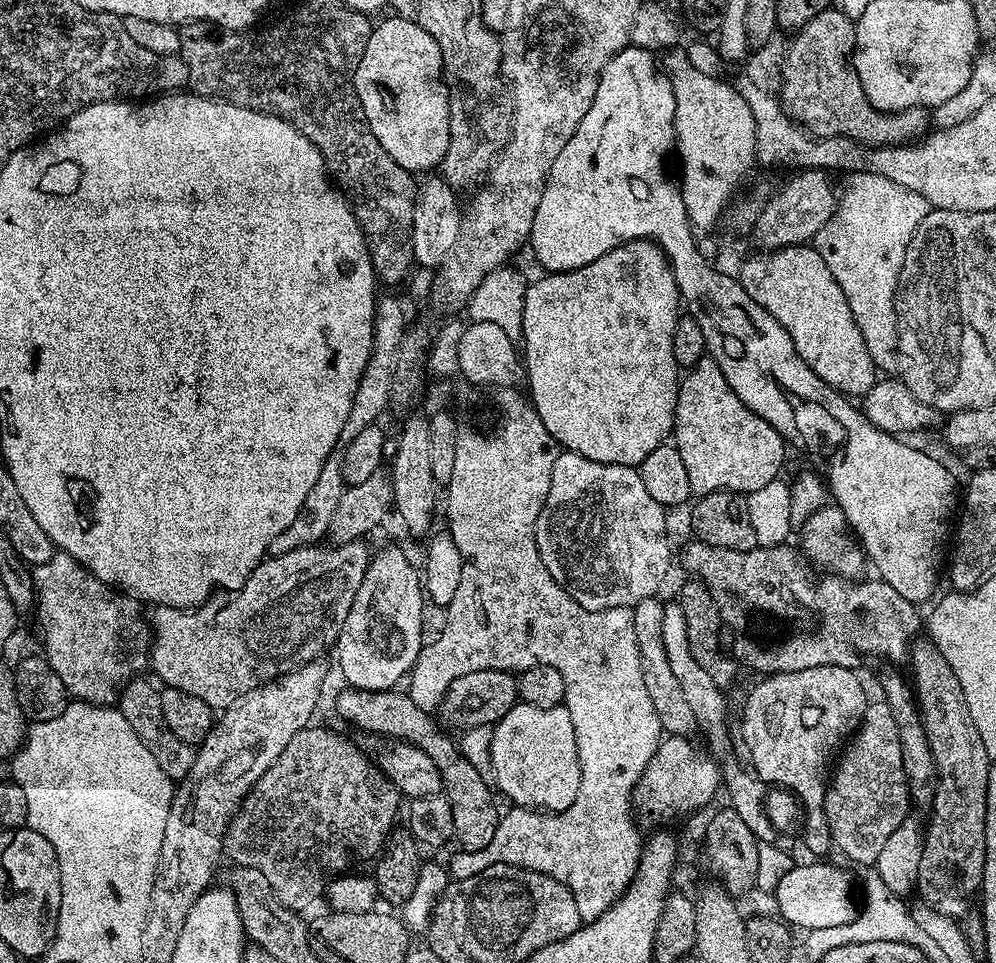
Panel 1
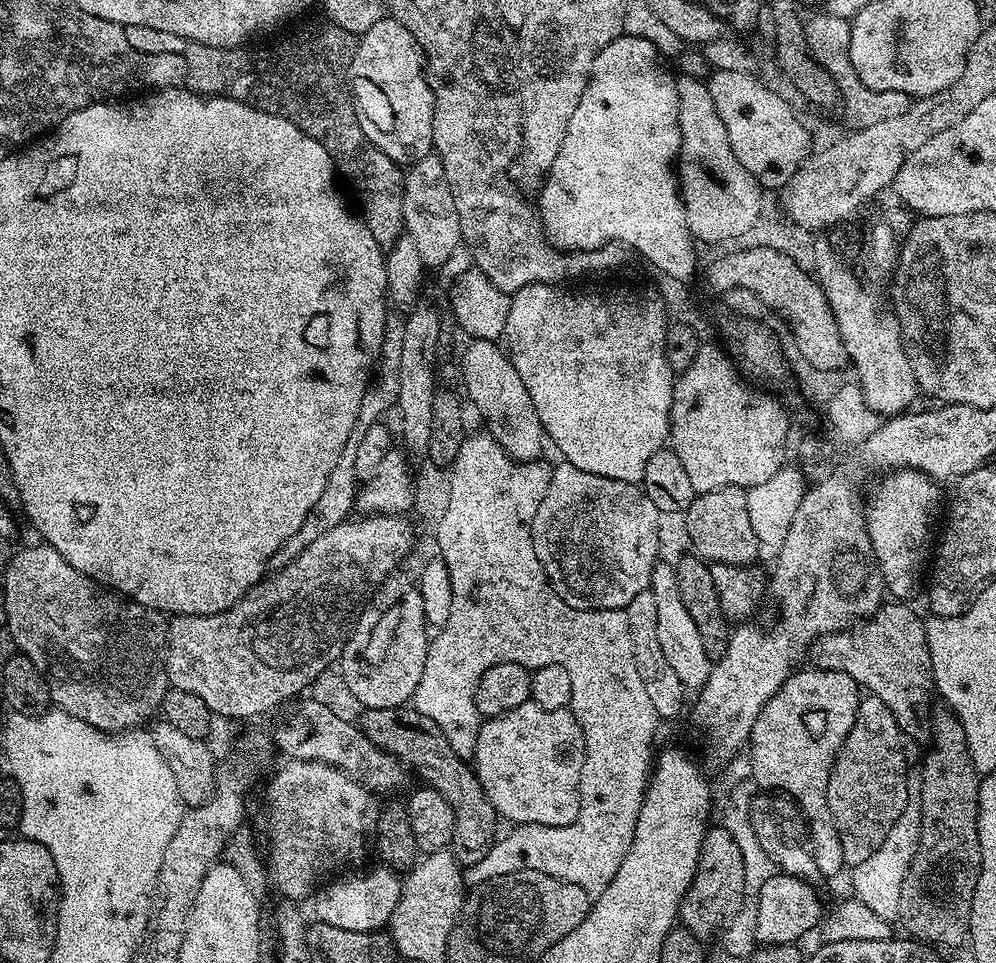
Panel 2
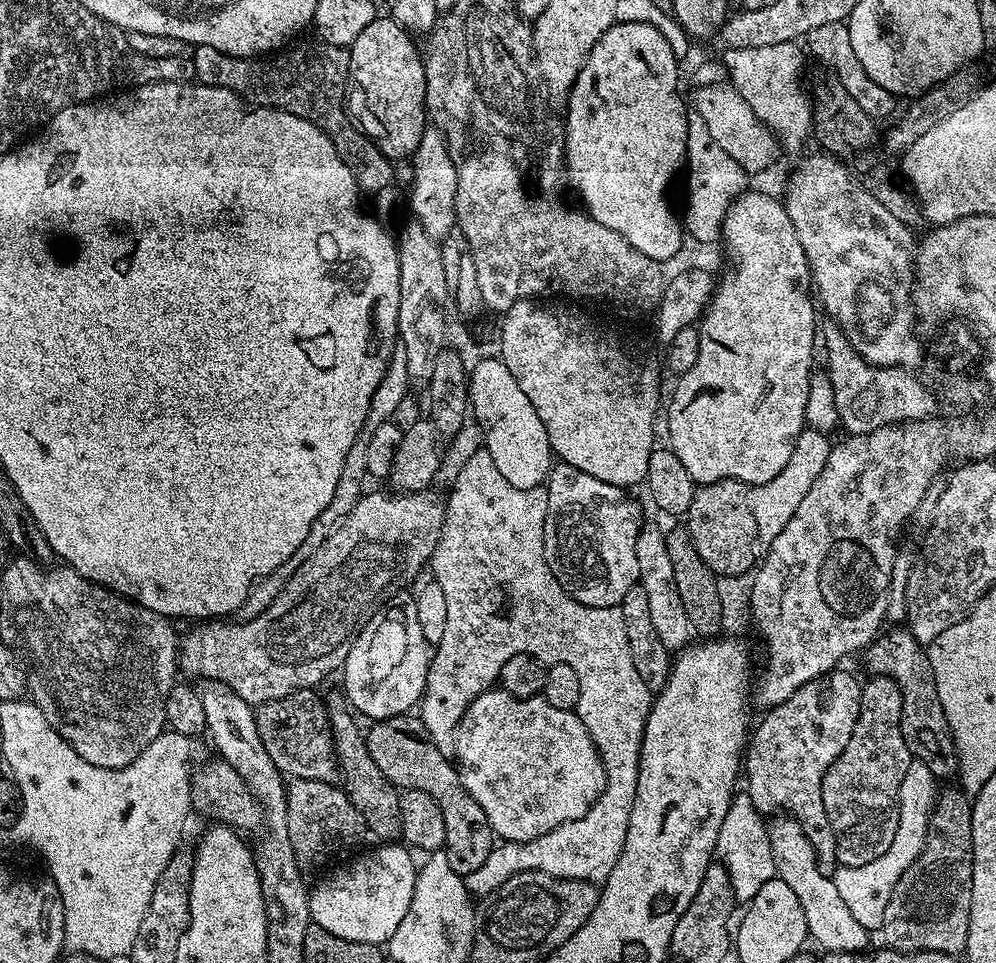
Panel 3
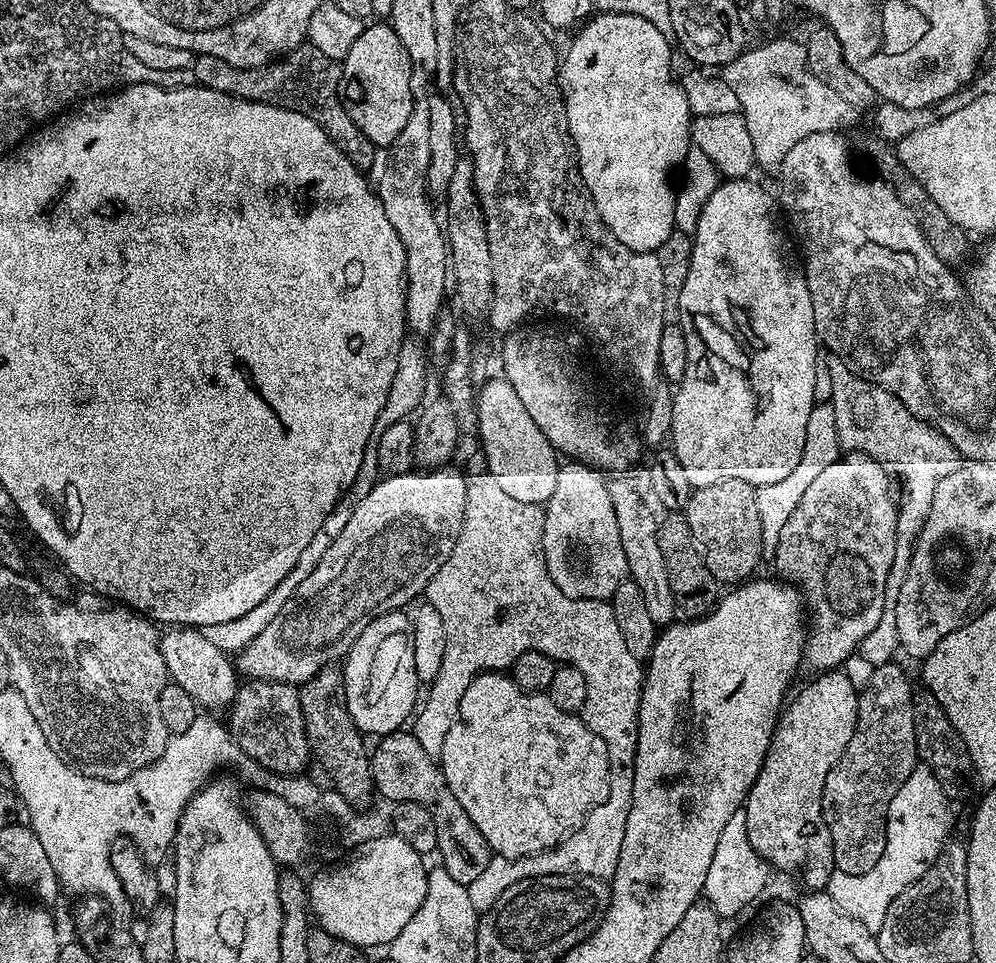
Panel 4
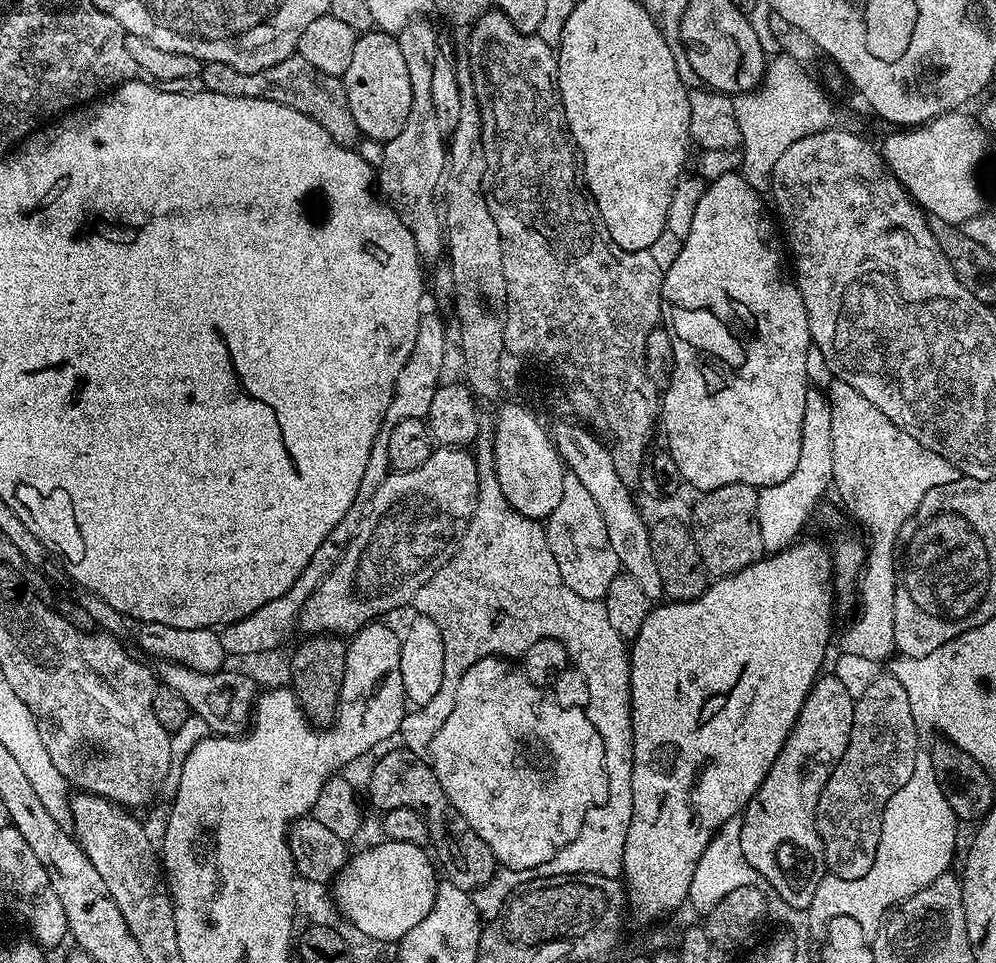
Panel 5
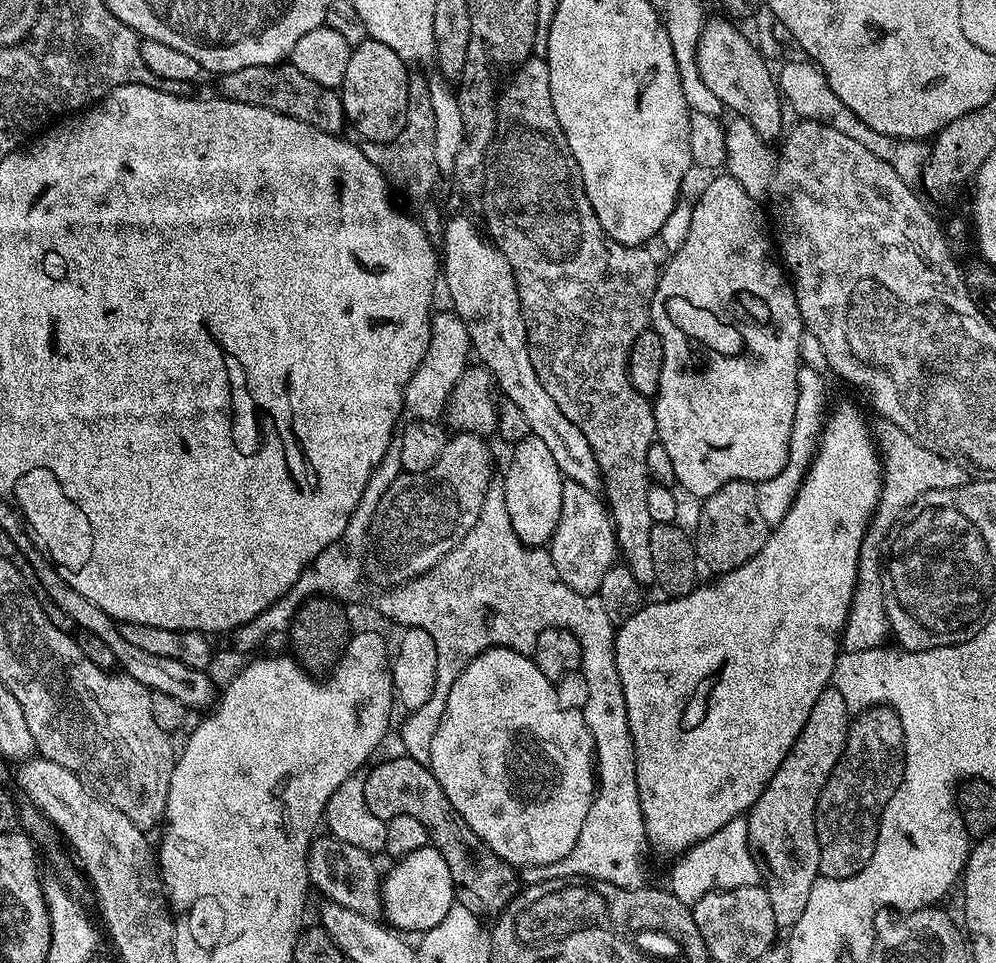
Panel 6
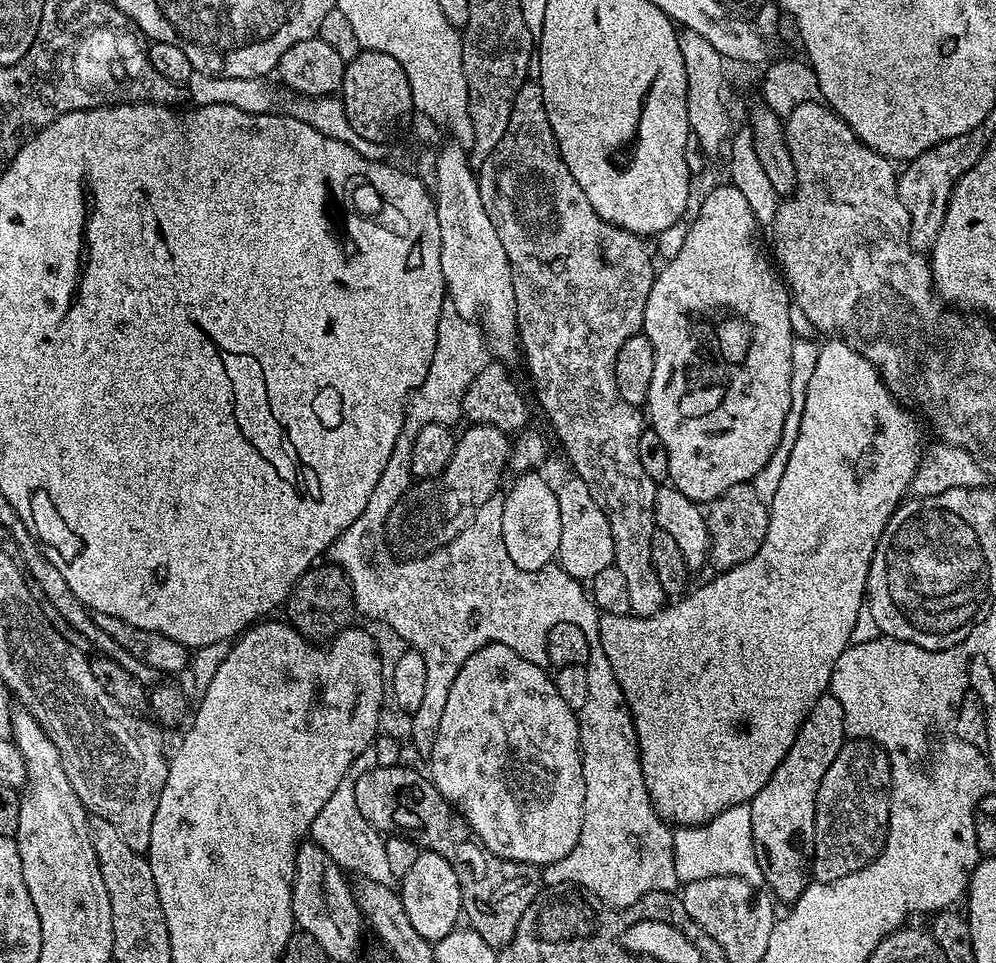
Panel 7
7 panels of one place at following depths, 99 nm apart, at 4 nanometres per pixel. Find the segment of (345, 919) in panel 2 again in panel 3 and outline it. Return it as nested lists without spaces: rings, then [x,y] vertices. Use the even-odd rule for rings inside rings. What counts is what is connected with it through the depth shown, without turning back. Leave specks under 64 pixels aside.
[[[384,842],[376,847],[380,848],[341,868],[333,867],[325,880],[311,885],[308,914],[315,927],[330,930],[330,934],[350,942],[387,945],[402,918],[406,918],[406,910],[410,910],[418,864],[412,861],[413,853],[403,843]]]

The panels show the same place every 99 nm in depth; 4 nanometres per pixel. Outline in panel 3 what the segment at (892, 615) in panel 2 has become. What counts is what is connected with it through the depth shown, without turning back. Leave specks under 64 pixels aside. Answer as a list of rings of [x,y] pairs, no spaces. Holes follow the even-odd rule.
[[[892,626],[887,630],[881,631],[876,639],[868,645],[862,659],[868,663],[869,673],[888,676],[898,686],[898,690],[902,694],[900,729],[913,761],[919,762],[923,767],[931,770],[937,778],[957,775],[960,758],[956,755],[956,740],[952,737],[950,722],[946,722],[946,710],[942,710],[942,701],[938,698],[938,686],[934,686],[934,666],[930,666],[927,647],[919,644],[907,627]]]

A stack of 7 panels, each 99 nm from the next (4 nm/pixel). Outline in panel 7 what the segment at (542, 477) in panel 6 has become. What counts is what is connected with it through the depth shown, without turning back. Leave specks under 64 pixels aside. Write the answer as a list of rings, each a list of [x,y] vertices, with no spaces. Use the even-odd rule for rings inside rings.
[[[539,471],[526,472],[515,477],[509,492],[503,493],[502,542],[506,542],[506,554],[518,570],[533,572],[542,570],[557,559],[562,542],[562,514],[558,510],[556,488],[540,477]]]

